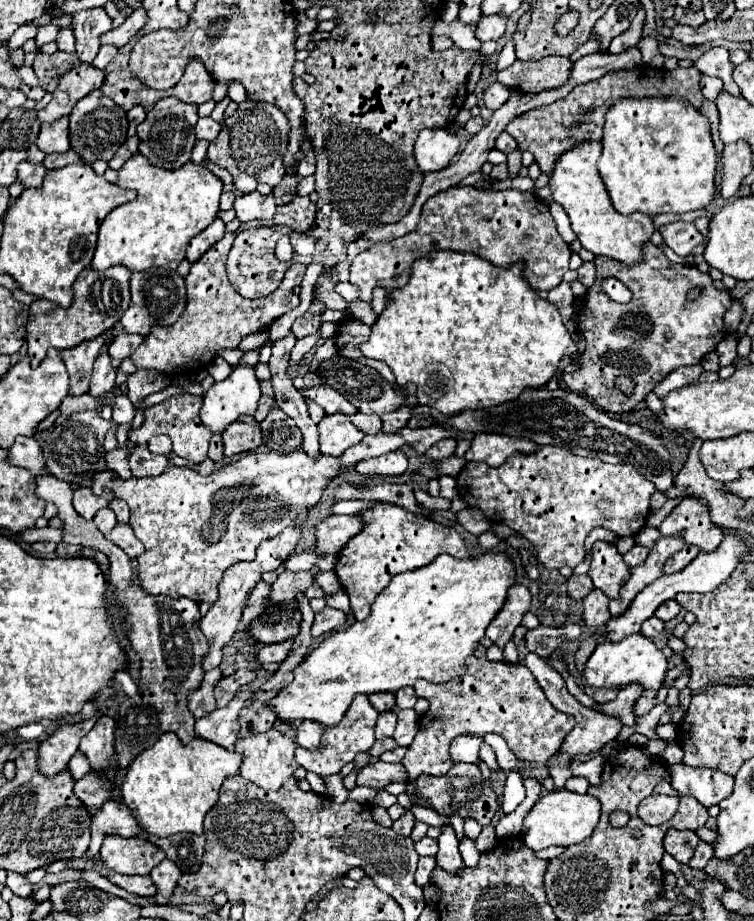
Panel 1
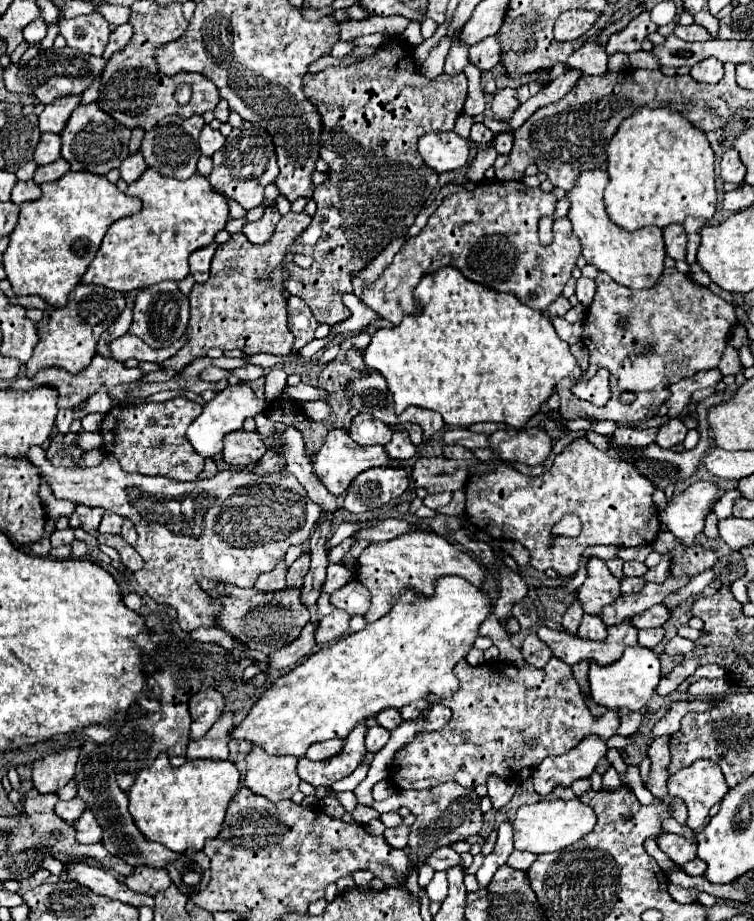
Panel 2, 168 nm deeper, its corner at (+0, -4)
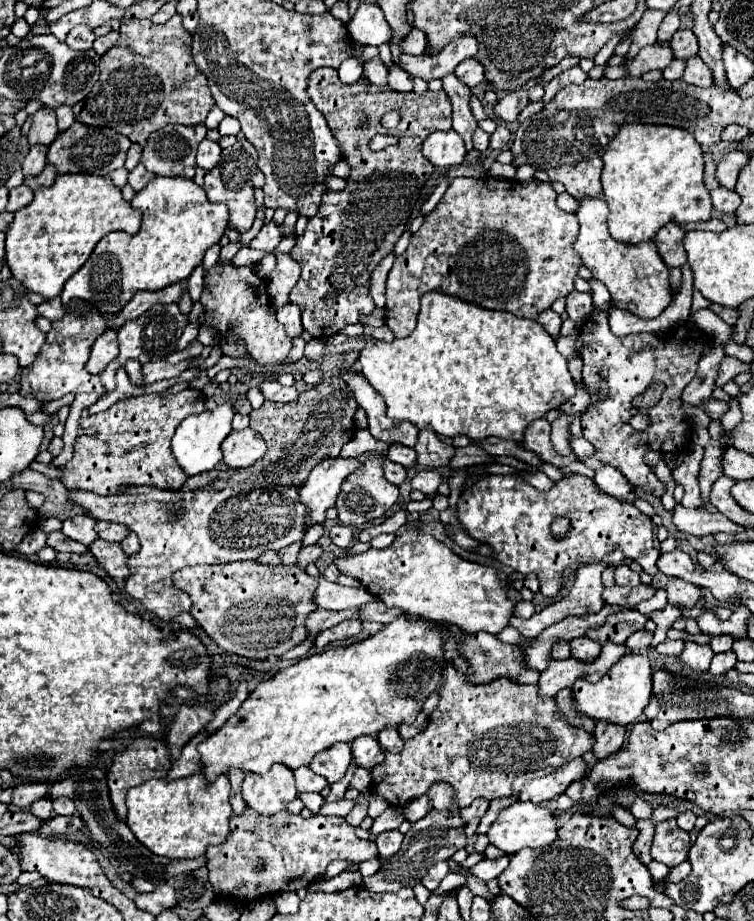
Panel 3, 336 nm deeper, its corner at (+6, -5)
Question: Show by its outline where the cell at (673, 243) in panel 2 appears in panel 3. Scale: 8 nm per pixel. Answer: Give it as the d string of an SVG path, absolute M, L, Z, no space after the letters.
M667 223L655 235L655 245L665 265L683 267L687 263L685 249L683 249L683 235L685 231L677 223Z

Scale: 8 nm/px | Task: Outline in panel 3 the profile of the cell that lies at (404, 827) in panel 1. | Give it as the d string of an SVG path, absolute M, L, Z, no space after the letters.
M395 829L395 831L385 831L385 833L381 833L379 837L377 837L377 849L379 849L379 857L383 857L383 859L387 859L387 857L391 857L393 853L397 853L399 851L399 847L401 847L401 841L403 841L403 835Z

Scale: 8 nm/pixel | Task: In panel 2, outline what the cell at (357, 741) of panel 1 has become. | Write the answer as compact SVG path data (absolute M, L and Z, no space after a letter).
M361 720L357 728L343 740L343 750L337 756L331 756L329 760L311 762L311 760L299 760L297 772L299 778L313 784L313 786L331 786L335 780L341 780L349 776L365 758L365 732L367 722Z

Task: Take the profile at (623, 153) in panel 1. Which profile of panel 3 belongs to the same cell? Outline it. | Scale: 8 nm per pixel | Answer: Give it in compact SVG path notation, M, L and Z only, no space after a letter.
M623 125L603 157L603 197L609 205L609 233L615 241L639 245L657 235L667 223L695 223L711 219L711 199L703 185L703 151L693 133L667 125Z

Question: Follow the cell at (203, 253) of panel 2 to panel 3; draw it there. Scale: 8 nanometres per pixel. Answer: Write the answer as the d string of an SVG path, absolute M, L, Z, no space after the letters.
M201 265L191 273L191 277L187 279L187 283L189 283L189 297L193 301L199 301L201 291L203 291L203 267Z

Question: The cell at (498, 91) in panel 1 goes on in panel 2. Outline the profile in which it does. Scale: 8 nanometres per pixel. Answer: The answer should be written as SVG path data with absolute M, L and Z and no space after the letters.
M503 88L493 94L491 110L497 120L507 120L517 106L519 106L519 100L517 100L517 92L513 88Z

